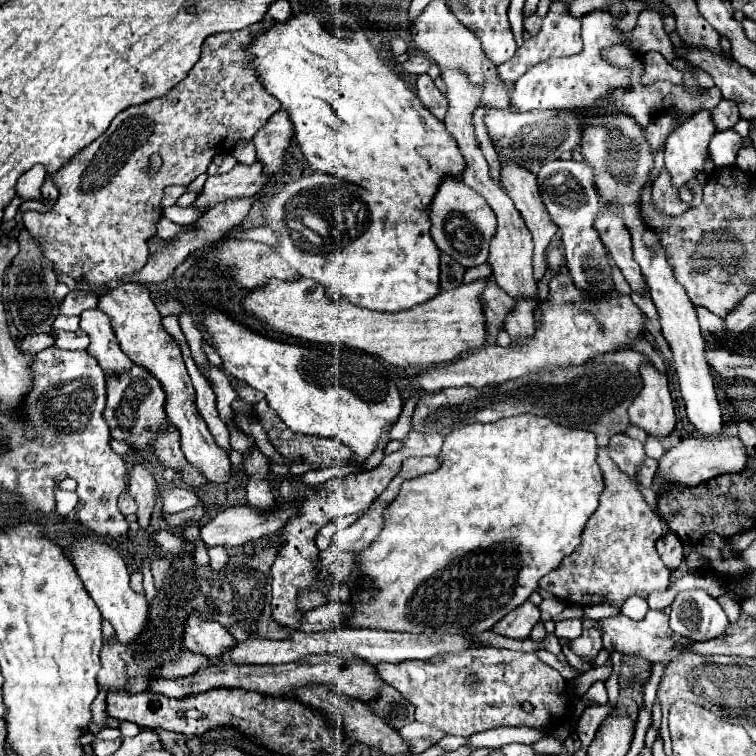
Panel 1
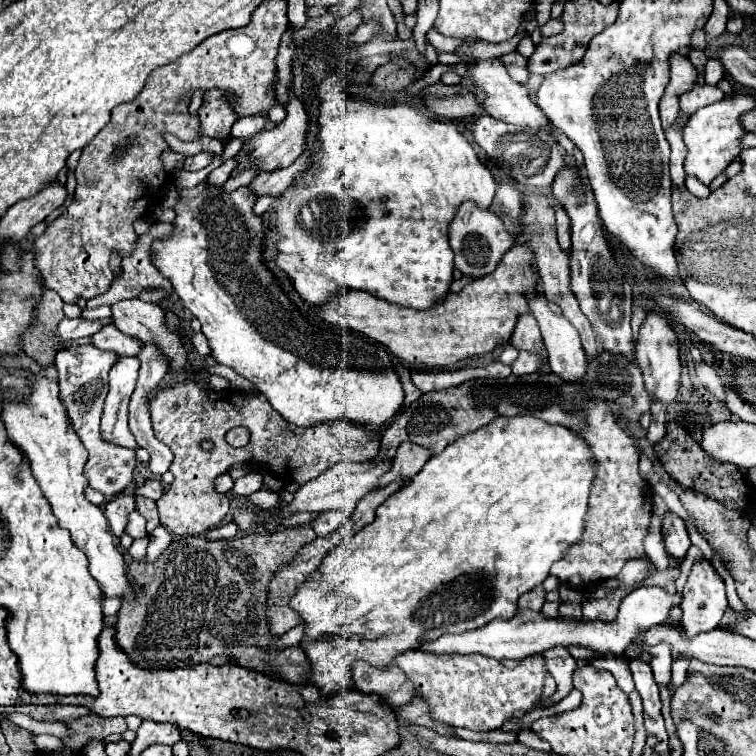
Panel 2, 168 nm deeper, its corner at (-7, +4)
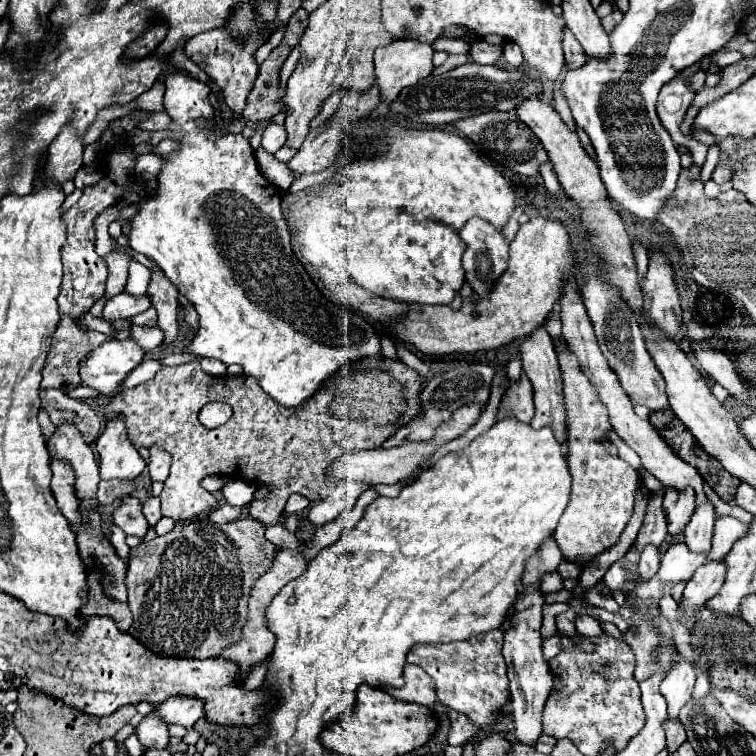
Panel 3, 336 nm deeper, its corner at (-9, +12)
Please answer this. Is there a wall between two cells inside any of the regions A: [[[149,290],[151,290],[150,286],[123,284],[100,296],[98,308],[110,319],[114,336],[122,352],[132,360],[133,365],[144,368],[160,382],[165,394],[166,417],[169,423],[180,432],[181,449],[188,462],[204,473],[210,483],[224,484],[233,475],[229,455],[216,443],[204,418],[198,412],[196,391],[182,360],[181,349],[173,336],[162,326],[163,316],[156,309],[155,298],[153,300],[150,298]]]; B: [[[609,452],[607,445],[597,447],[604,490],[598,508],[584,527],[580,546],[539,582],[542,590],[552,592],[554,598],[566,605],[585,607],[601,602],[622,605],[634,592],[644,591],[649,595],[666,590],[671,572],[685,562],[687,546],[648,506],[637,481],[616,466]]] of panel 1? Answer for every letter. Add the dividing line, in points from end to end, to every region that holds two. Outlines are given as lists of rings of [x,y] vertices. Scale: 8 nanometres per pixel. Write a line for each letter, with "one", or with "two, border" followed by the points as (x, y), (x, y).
A: one
B: two, border (668, 530), (655, 542), (654, 547), (661, 561), (672, 571)

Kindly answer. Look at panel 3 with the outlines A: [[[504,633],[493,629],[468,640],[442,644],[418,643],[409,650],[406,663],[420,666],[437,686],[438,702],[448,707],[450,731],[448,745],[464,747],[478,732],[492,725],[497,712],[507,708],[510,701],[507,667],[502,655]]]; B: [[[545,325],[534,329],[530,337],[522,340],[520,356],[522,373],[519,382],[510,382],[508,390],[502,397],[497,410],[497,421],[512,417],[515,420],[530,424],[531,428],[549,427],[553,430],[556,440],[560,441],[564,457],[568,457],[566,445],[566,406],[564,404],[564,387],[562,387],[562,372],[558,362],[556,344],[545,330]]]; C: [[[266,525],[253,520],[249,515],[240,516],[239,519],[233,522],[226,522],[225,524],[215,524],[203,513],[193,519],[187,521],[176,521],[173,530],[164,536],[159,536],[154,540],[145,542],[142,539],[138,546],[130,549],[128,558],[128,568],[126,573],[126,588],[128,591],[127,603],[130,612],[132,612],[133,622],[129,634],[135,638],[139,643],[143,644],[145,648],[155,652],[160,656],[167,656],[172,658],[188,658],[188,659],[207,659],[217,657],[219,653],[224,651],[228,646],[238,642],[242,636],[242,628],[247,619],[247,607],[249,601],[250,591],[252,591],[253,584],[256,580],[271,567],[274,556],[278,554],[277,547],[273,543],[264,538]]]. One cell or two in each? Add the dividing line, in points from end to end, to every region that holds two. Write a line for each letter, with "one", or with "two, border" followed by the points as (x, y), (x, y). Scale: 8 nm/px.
A: two, border (448, 709), (452, 708), (463, 714), (478, 728)
B: two, border (522, 369), (532, 388), (534, 411), (530, 423)
C: one

